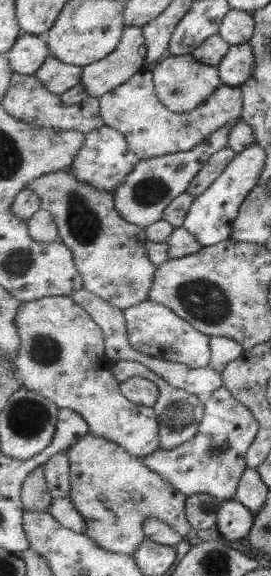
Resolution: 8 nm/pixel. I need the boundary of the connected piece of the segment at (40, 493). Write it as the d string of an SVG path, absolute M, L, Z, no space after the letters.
M44 466L38 467L27 478L22 486L22 501L27 511L48 512L54 497L46 479Z

